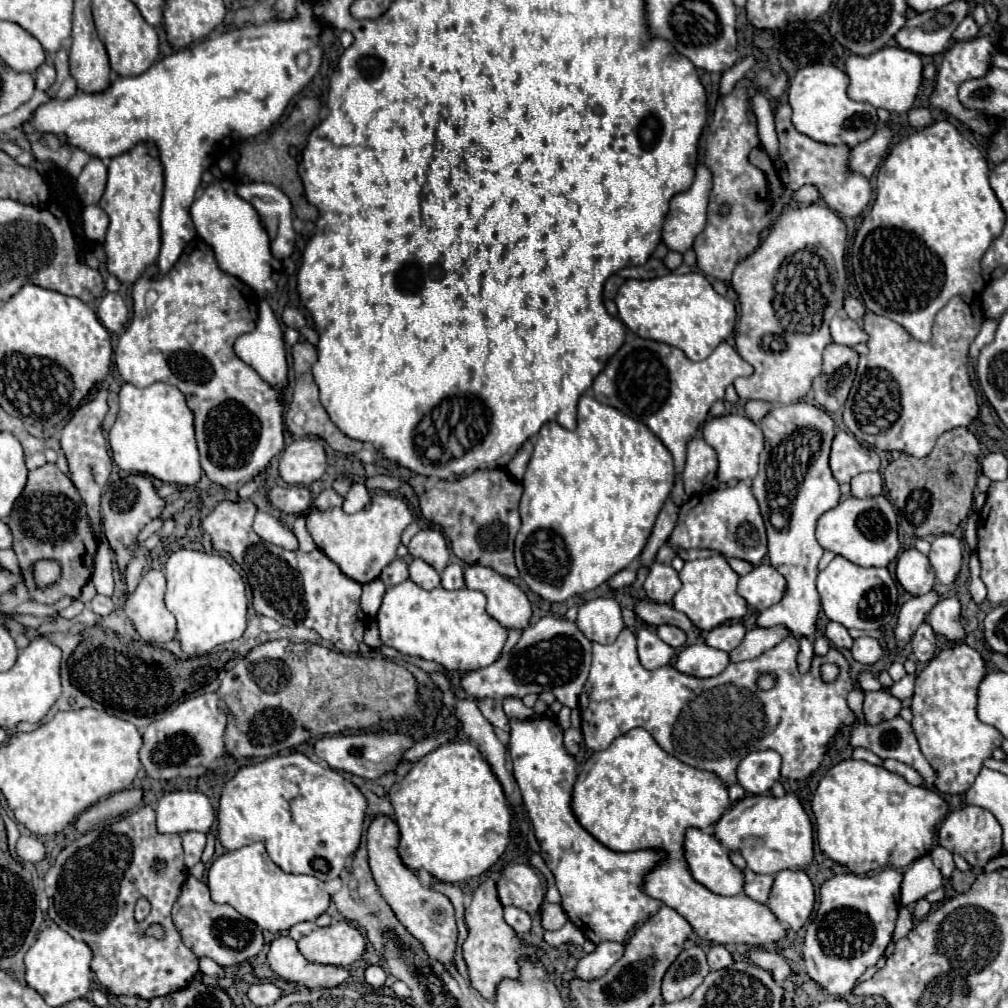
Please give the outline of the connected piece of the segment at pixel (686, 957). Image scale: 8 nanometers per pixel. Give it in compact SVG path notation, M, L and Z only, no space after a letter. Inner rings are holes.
M693 945L681 951L663 977L661 983L663 1001L673 1003L689 997L695 991L695 987L703 983L707 973L709 973L709 965L705 959L705 951L701 947Z

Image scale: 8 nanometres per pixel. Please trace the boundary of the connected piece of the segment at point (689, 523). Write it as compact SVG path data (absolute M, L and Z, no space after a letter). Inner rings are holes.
M739 481L735 487L725 487L717 491L709 491L707 495L699 497L697 505L683 507L677 527L671 533L669 543L681 549L713 549L719 551L723 557L743 559L753 565L759 565L767 555L767 537L763 517L759 515L757 499L751 493L749 483Z

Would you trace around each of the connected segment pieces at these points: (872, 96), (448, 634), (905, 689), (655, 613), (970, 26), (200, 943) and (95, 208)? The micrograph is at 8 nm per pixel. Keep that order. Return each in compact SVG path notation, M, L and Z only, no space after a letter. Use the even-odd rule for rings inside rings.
M883 47L881 51L867 57L851 55L845 65L847 65L847 75L851 79L849 83L851 99L869 103L873 107L883 107L891 113L905 113L913 107L913 101L917 97L923 79L923 61L917 53L901 47Z
M411 579L387 589L377 611L377 627L383 645L403 655L441 663L447 671L459 673L489 667L501 655L507 641L507 629L487 615L485 595L481 591L471 591L467 587L457 591L447 591L443 587L425 591Z
M905 675L899 683L895 683L893 687L889 687L887 691L891 691L897 699L907 699L913 695L913 681L915 681L915 675Z
M639 601L635 603L633 611L637 613L639 619L643 619L647 625L659 627L659 625L675 625L683 631L691 629L691 621L687 619L687 615L675 611L671 605L667 603L655 603L655 601Z
M969 15L957 29L955 29L955 35L953 35L953 39L957 39L957 41L965 41L965 39L973 39L973 37L977 37L977 33L979 33L979 25L973 21L973 17Z
M191 873L187 875L181 895L173 905L173 923L183 943L197 957L209 957L221 967L239 965L255 957L263 949L263 943L265 943L261 929L253 921L239 915L231 905L213 903L209 897L209 887L203 881L195 879Z
M87 205L83 211L83 231L89 239L103 243L109 227L109 217L99 205Z

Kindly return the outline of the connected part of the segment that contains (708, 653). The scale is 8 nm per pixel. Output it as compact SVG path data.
M695 643L681 649L675 669L693 677L715 677L727 665L729 665L729 653L709 647L705 643Z

